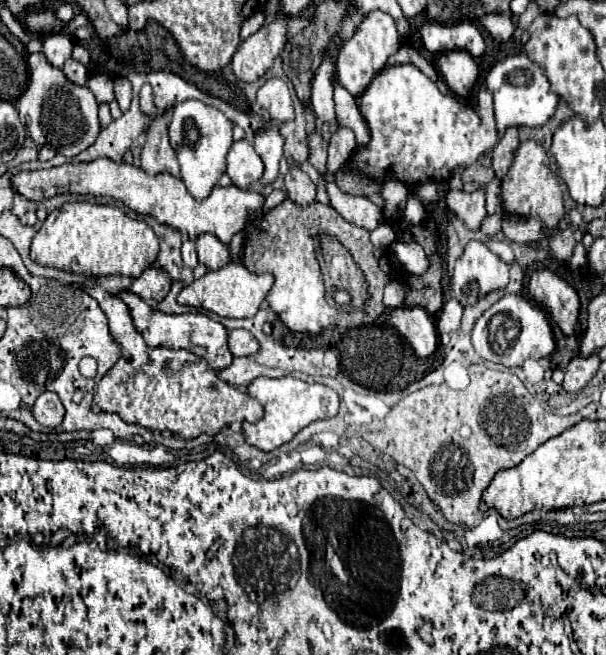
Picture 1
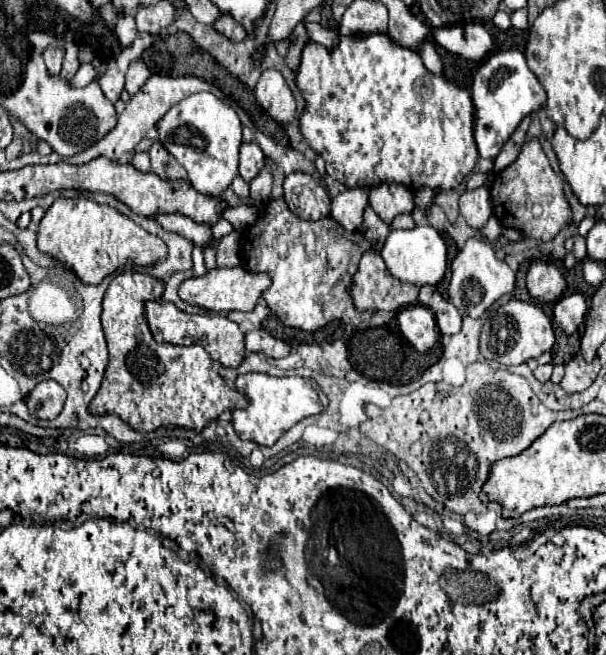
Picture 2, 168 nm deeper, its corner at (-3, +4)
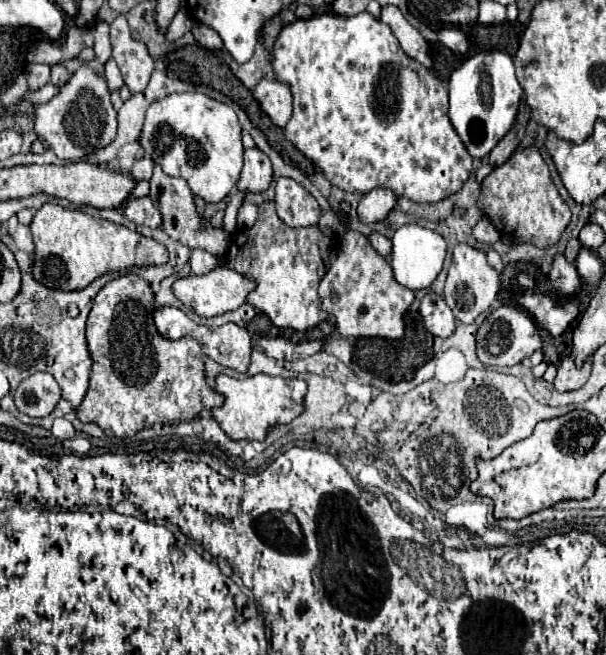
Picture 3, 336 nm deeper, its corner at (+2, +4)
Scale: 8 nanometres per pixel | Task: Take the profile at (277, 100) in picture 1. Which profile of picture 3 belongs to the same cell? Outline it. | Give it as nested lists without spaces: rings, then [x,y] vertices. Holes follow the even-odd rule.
[[[259,80],[253,96],[261,104],[263,112],[271,118],[275,126],[285,126],[291,120],[291,88],[279,80]]]

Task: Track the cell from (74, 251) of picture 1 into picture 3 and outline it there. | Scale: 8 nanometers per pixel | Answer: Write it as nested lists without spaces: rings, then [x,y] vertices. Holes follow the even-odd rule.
[[[57,204],[41,206],[31,222],[35,252],[33,252],[33,278],[57,290],[83,290],[95,278],[127,270],[133,266],[153,266],[165,264],[167,252],[165,246],[153,238],[145,238],[135,230],[129,230],[121,224],[113,224],[101,218],[93,218],[81,210],[67,210]]]

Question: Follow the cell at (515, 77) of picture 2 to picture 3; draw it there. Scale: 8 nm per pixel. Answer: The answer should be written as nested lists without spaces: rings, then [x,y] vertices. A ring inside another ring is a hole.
[[[477,52],[457,66],[449,76],[449,120],[473,158],[485,158],[495,144],[509,132],[515,122],[523,88],[515,76],[515,66],[509,54]]]

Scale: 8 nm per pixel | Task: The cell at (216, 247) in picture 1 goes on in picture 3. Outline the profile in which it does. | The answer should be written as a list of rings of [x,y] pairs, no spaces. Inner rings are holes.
[[[127,198],[121,204],[121,212],[127,220],[131,220],[135,224],[143,224],[149,228],[161,226],[161,214],[153,206],[151,198]]]

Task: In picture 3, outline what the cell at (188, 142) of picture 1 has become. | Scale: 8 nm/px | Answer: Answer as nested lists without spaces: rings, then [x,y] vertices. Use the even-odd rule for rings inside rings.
[[[169,94],[155,100],[147,108],[139,144],[167,176],[183,178],[205,202],[221,202],[241,178],[243,144],[237,114],[205,94]]]

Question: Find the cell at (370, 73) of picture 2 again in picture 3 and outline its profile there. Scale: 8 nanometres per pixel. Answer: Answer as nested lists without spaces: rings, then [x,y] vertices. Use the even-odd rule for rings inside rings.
[[[315,14],[283,26],[271,52],[271,66],[275,78],[287,82],[293,92],[293,116],[285,126],[285,138],[313,160],[333,186],[359,194],[387,188],[397,198],[439,202],[459,192],[471,176],[473,158],[449,124],[445,86],[429,68],[409,58],[391,28],[373,14]]]

